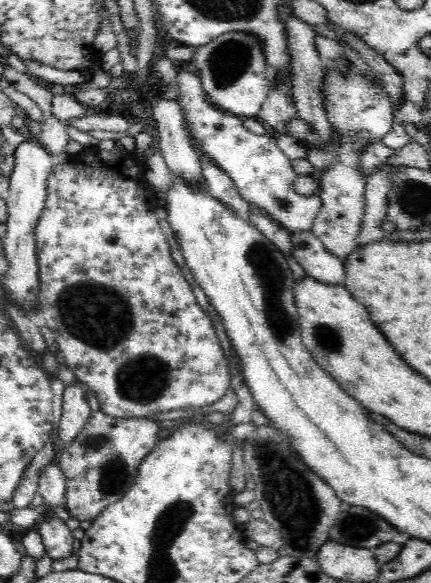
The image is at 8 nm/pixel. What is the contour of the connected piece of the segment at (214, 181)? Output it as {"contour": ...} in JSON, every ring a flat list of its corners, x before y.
{"contour":[[181,108,183,123,188,136,190,137,193,149,196,151,197,157,202,164,204,179,208,182,208,188,214,198,218,198,220,202,224,202,226,206,232,208,235,214,238,214,242,219,249,221,250,206,242,199,238,188,234,185,234,181,230,176,216,164,213,164,212,159,208,159,200,149,196,149,194,139,192,139,192,131,190,131,190,123,184,117,184,108]]}

